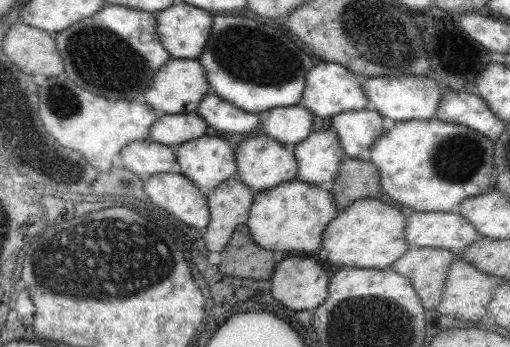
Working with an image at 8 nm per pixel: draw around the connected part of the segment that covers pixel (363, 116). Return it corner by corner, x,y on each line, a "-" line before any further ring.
370,106
359,111
344,111
332,117
331,131
338,136
343,155
361,158
384,133
382,116

